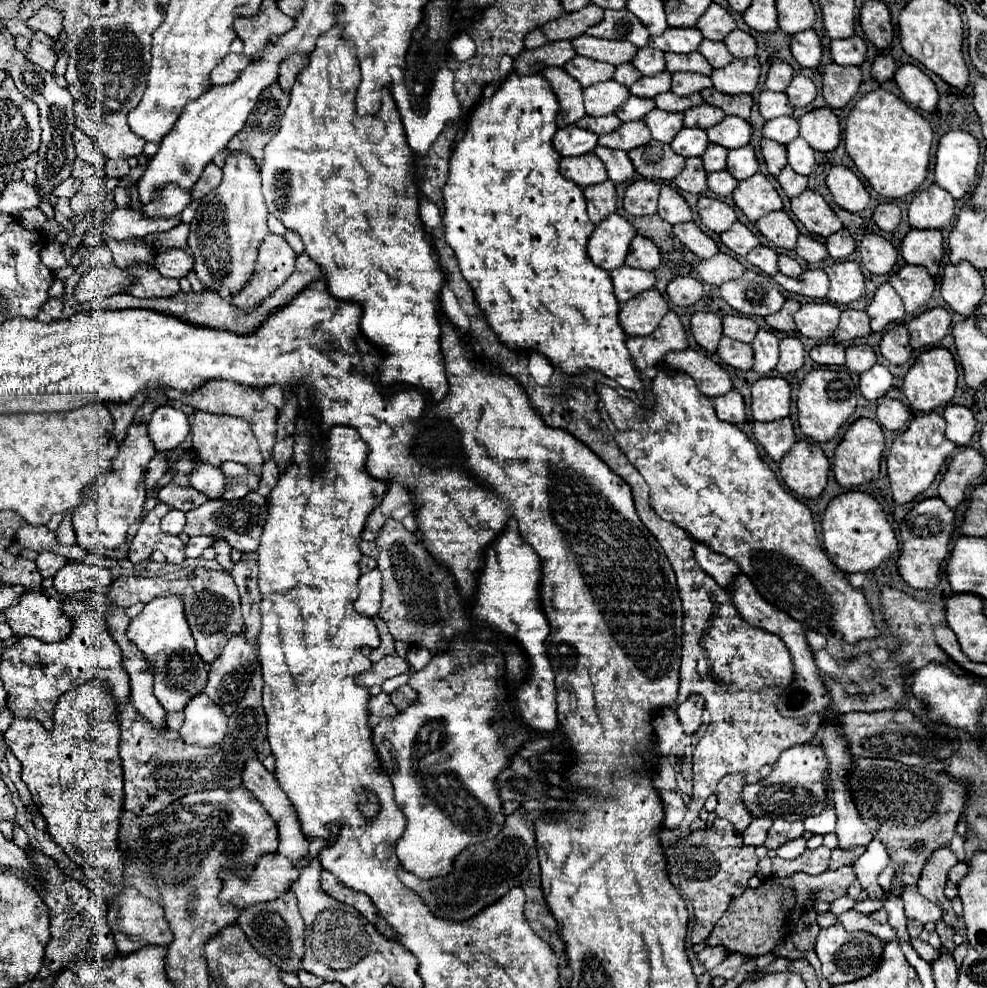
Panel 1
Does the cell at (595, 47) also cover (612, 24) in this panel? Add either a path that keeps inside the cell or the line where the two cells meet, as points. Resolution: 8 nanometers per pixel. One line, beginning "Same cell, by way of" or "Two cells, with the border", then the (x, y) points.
Two cells, with the border (586, 33), (587, 35), (596, 38), (605, 38), (608, 40), (615, 41), (628, 41), (632, 44), (635, 44), (636, 46), (639, 46), (639, 48)

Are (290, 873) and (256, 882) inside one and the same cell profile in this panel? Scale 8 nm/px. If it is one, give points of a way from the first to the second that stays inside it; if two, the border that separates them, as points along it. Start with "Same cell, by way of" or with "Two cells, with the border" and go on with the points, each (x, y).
Same cell, by way of (273, 873)

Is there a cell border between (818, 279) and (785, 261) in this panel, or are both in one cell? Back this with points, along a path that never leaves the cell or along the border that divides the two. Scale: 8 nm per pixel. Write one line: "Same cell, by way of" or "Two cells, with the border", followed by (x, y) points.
Two cells, with the border (779, 273), (785, 274), (790, 278), (797, 278), (800, 277), (805, 272), (805, 270)

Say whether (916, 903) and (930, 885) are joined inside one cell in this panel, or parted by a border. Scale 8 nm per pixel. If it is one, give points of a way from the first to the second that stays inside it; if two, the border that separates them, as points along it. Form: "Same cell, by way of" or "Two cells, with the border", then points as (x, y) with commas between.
Two cells, with the border (918, 886), (920, 894), (922, 894), (922, 896), (925, 896), (928, 900), (931, 900), (934, 904), (937, 904), (942, 909), (942, 919)

